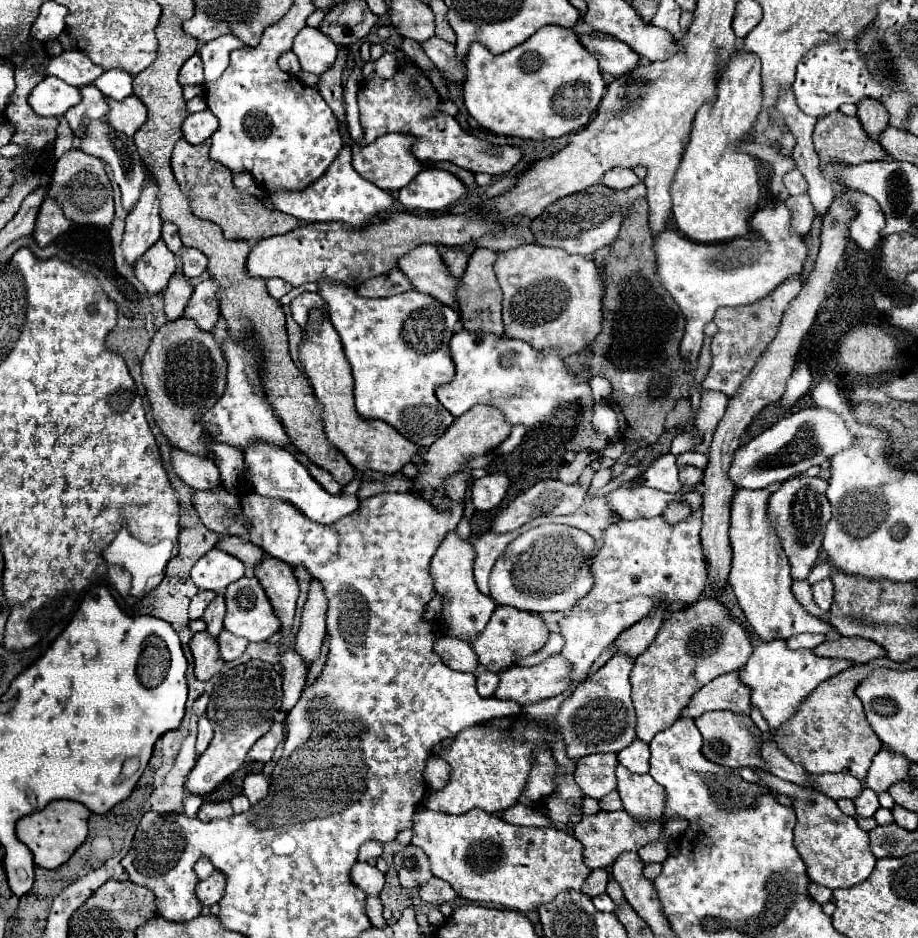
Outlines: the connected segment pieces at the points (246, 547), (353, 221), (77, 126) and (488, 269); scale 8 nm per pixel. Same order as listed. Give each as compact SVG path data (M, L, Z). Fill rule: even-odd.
M223 536L217 544L217 548L237 556L247 568L255 568L263 558L265 558L265 552L259 550L259 546L255 546L249 538L245 536Z
M344 145L339 152L337 158L329 166L329 170L323 174L323 178L319 178L317 182L313 182L313 186L309 186L309 190L305 188L303 192L281 192L281 194L273 194L267 196L265 200L275 204L277 210L291 214L299 220L307 220L307 222L347 222L349 226L367 226L371 224L381 212L385 212L391 204L393 204L393 196L381 188L377 188L375 184L371 184L369 180L361 178L355 172L352 166L351 148Z
M81 86L79 92L81 92L81 102L77 106L73 106L71 110L67 110L67 114L65 114L75 136L85 134L83 124L87 120L103 120L105 114L109 112L109 106L107 106L101 90L97 90L97 86Z
M477 248L471 258L469 266L463 274L463 286L459 286L459 302L461 302L461 324L471 332L491 332L495 336L503 334L503 320L501 320L501 288L497 284L493 264L499 252L489 248Z

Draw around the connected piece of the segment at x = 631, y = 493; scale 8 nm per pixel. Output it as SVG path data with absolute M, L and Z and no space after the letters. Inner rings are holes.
M617 488L607 494L607 500L611 506L615 506L615 512L621 518L641 518L641 516L661 516L669 502L681 500L687 502L693 510L701 506L701 494L699 492L683 492L683 494L667 494L653 488Z

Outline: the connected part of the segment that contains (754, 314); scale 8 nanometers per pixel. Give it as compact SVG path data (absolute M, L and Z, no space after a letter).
M791 278L777 286L767 298L761 302L749 304L749 306L729 306L729 308L719 308L715 312L713 322L717 324L717 334L711 340L711 368L707 378L703 380L701 388L703 390L715 390L723 392L725 396L735 396L741 382L747 378L747 374L753 370L757 358L767 350L767 346L773 342L773 338L779 332L781 316L785 314L789 302L799 294L801 290L801 278Z

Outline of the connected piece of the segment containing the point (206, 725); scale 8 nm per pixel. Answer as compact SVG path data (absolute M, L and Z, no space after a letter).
M201 716L201 718L199 718L197 744L195 744L195 750L197 750L199 756L205 752L205 748L207 748L209 742L211 742L211 738L213 738L213 726L211 726L211 722L207 720L207 716Z

